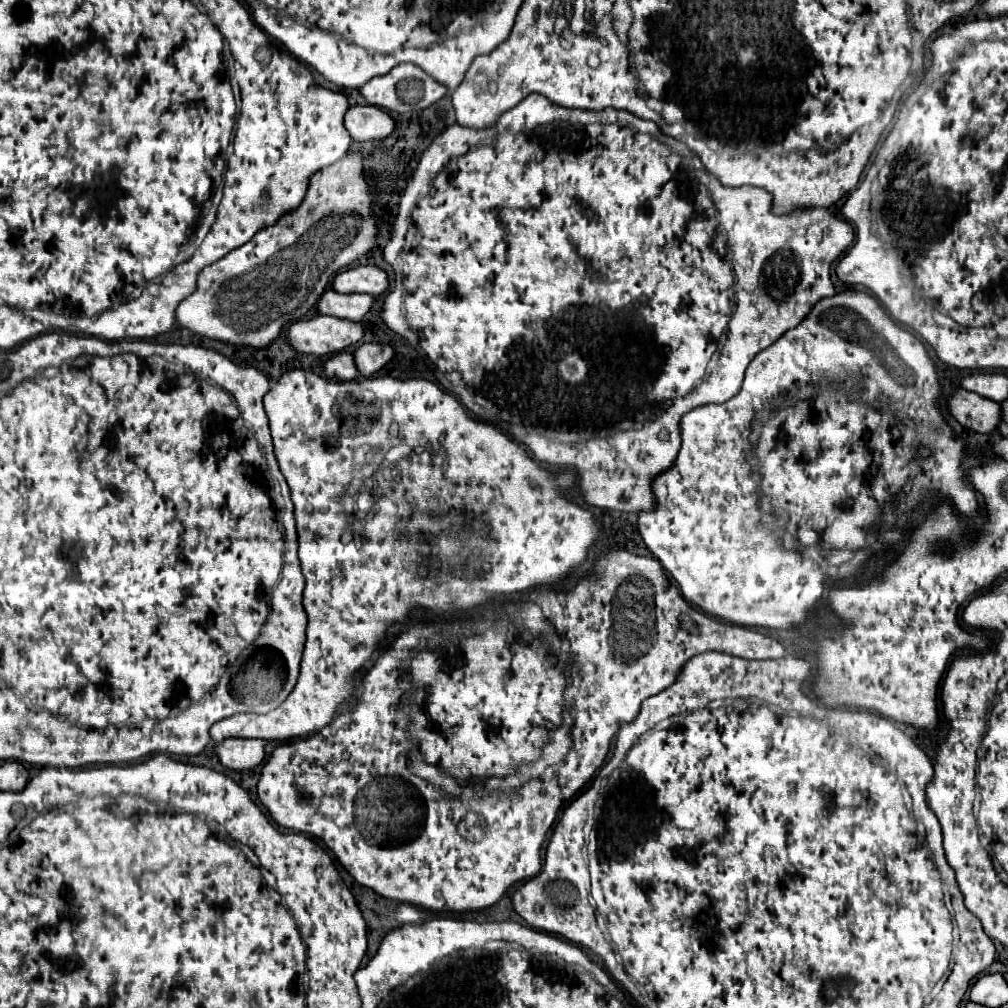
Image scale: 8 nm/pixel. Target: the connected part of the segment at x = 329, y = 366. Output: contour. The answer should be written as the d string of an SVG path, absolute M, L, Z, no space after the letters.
M347 350L333 354L325 362L325 376L331 380L355 380L355 378L359 378L359 370L355 366L353 354Z

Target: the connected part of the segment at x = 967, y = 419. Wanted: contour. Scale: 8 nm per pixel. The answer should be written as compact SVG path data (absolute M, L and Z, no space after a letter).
M959 388L955 396L949 400L949 412L969 430L981 432L981 434L993 434L999 430L1001 416L1001 404L991 402L989 398L983 398L975 392L969 392L965 388Z

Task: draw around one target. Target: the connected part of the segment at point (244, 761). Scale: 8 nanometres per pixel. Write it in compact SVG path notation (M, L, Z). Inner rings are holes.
M231 738L215 748L221 764L229 770L251 770L265 760L265 742L263 740L245 740Z

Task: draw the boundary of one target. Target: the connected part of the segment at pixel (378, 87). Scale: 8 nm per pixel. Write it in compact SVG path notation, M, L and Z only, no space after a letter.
M399 64L395 66L389 74L385 76L377 76L371 82L367 82L361 88L361 94L365 96L367 104L385 108L385 110L395 110L395 112L411 112L411 110L425 110L431 104L435 104L437 100L441 100L447 94L447 86L437 82L435 78L431 78L427 72L423 72L421 68L417 68L415 64Z

